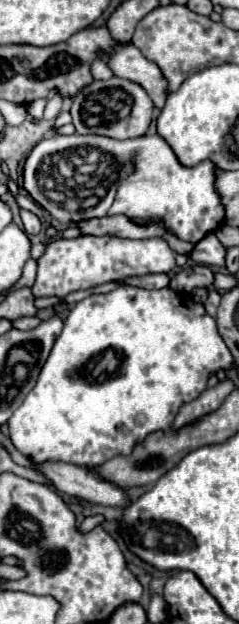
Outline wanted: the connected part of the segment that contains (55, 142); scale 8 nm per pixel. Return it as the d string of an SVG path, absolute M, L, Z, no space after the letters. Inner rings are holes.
M77 133L69 135L69 137L49 137L49 139L39 141L33 147L33 151L27 155L25 165L23 165L23 187L25 187L25 191L45 211L49 211L55 219L59 219L63 223L77 223L81 219L116 214L139 217L139 219L155 219L155 221L161 221L169 233L173 233L181 241L189 241L189 243L197 243L207 233L215 231L223 221L223 207L221 207L219 195L215 193L213 181L215 181L215 165L211 161L203 161L195 167L183 167L177 161L173 149L158 134L144 135L127 140L117 140L93 134L77 135ZM77 147L101 149L115 158L117 169L119 169L119 165L129 165L129 169L133 169L131 173L127 173L127 169L121 169L121 177L109 187L105 196L111 201L111 207L97 213L97 215L95 215L95 205L69 209L63 203L55 203L37 185L37 167L39 167L43 157L53 155L53 153L61 153L65 149L77 149Z

